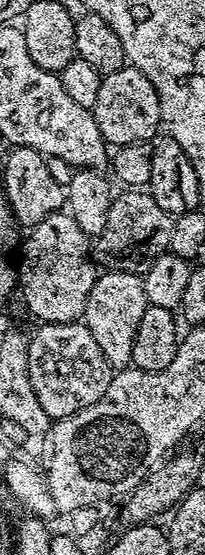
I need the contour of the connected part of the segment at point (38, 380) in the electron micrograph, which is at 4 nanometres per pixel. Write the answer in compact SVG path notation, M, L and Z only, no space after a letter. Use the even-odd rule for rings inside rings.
M82 321L70 324L45 322L38 328L28 342L31 386L48 417L54 421L64 420L96 403L106 393L114 370L102 354L102 347L95 342L94 335Z

